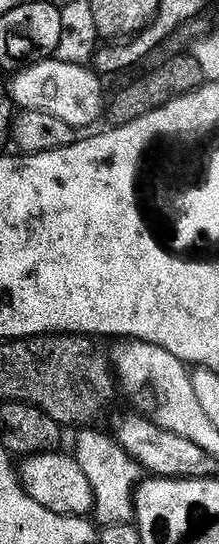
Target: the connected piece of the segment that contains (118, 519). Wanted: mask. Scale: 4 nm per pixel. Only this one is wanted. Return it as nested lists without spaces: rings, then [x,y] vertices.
[[[93,428],[80,430],[82,432],[77,437],[73,455],[93,487],[94,520],[96,518],[103,527],[130,524],[134,520],[134,494],[143,477],[142,467],[112,436],[107,437]]]

